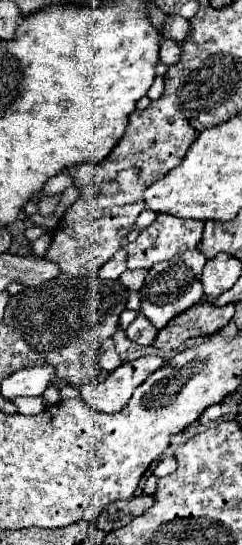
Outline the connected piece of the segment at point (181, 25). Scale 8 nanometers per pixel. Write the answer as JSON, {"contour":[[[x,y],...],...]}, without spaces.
{"contour":[[[170,18],[166,20],[166,28],[162,30],[162,34],[174,42],[184,42],[190,36],[190,22],[186,18]]]}

